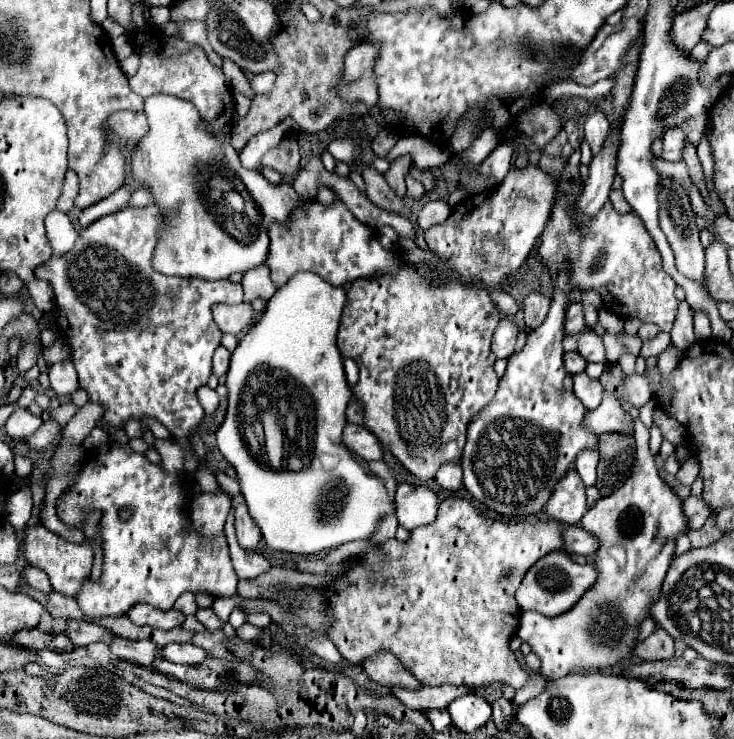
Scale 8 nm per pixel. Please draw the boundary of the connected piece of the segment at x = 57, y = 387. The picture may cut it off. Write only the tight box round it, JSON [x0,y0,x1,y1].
[48,362,78,394]

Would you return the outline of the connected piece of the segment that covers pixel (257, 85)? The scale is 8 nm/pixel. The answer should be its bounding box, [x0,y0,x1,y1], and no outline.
[250,74,274,94]

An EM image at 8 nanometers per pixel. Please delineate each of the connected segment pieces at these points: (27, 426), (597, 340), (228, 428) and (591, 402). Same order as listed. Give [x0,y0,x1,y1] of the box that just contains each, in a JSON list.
[[6,408,42,440],[578,326,606,362],[216,272,394,554],[574,372,602,410]]

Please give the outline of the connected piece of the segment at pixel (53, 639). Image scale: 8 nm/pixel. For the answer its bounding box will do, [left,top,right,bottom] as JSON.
[14,628,72,652]

